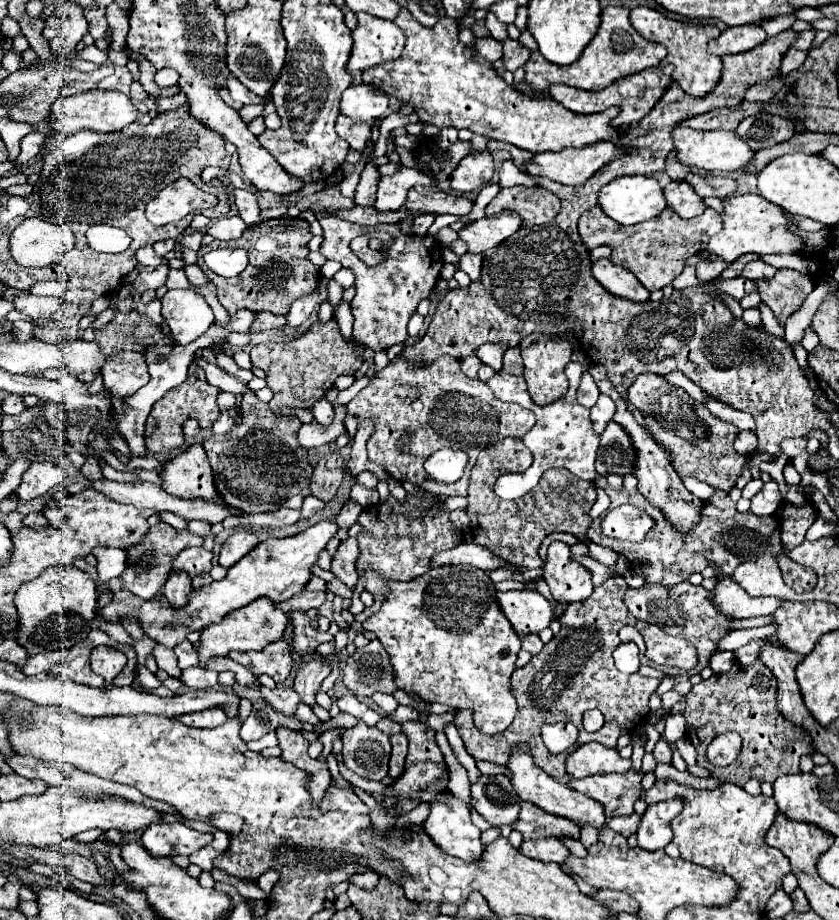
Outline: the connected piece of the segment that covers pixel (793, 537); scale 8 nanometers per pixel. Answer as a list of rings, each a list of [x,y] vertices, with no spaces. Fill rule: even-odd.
[[[809,499],[805,501],[803,507],[783,501],[781,509],[777,509],[775,517],[777,517],[779,529],[781,529],[781,543],[785,545],[785,549],[795,549],[797,545],[803,543],[807,529],[813,525],[813,521],[817,517],[817,511],[815,511],[815,505],[809,503]]]

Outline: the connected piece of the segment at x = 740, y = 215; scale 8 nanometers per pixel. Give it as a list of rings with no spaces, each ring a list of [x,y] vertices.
[[[737,195],[725,199],[725,215],[723,215],[723,231],[709,239],[707,251],[711,255],[723,257],[727,263],[733,263],[737,257],[745,253],[801,253],[805,249],[805,241],[789,231],[793,221],[787,217],[785,209],[775,207],[761,195]]]

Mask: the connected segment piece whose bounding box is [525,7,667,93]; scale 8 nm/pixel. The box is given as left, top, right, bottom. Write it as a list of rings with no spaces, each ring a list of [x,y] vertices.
[[[607,7],[607,9],[603,9],[603,17],[601,17],[601,25],[599,25],[597,35],[583,49],[581,57],[573,65],[561,65],[561,67],[553,65],[553,63],[545,61],[539,51],[533,51],[529,61],[525,63],[527,83],[531,83],[537,93],[547,93],[549,85],[553,85],[553,83],[565,83],[565,85],[587,89],[587,91],[599,91],[599,89],[605,89],[615,79],[621,79],[625,75],[631,75],[631,73],[643,71],[647,67],[659,65],[659,61],[667,55],[667,49],[661,43],[645,41],[645,37],[641,37],[633,29],[629,13],[631,13],[629,7]]]

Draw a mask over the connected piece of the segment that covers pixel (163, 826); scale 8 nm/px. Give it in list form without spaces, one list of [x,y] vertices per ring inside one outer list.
[[[153,823],[141,835],[143,847],[153,857],[191,855],[213,841],[213,833],[195,831],[183,823]]]

